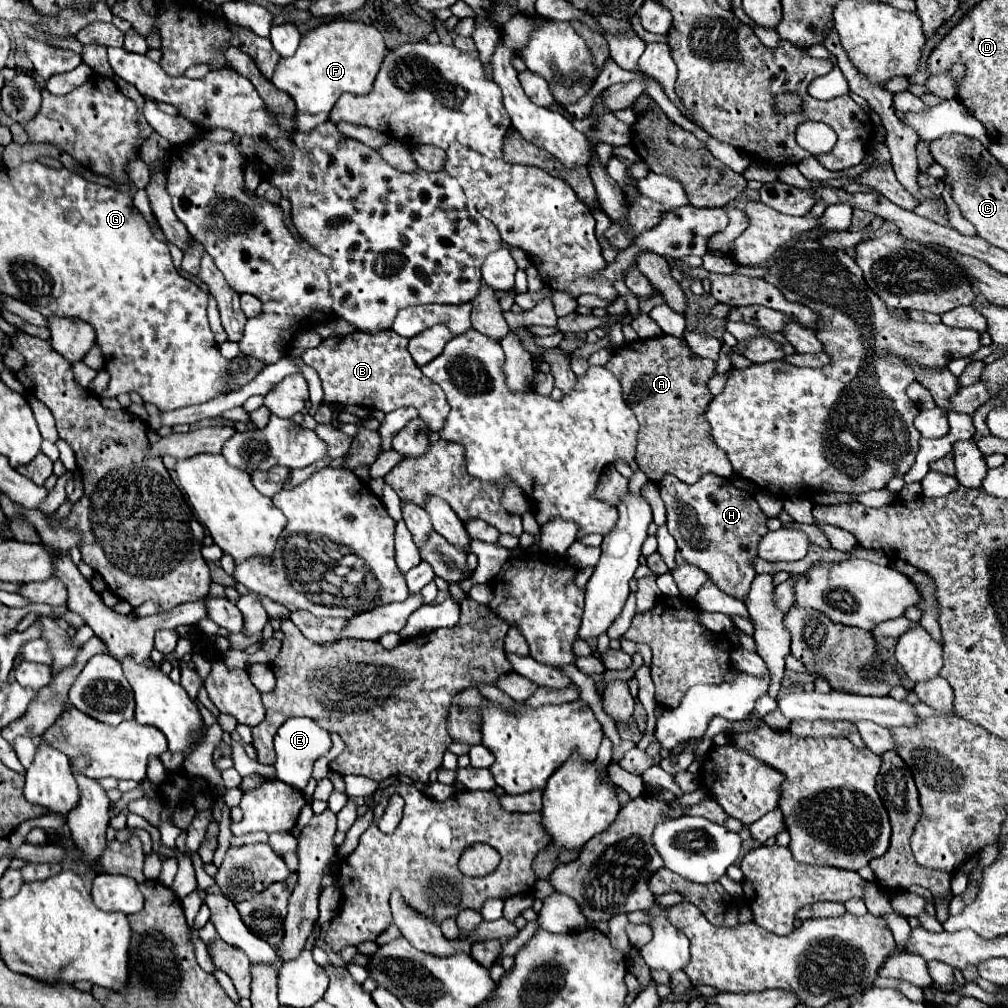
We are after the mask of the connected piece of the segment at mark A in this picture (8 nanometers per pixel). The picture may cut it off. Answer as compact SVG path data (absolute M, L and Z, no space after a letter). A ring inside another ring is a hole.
M662 335L624 343L612 351L606 369L612 369L624 381L624 397L640 423L636 463L650 481L658 483L666 473L676 475L684 483L696 483L704 473L732 477L730 461L708 437L708 423L702 417L714 399L708 381L714 377L716 361L696 355L680 337ZM674 461L680 461L682 467L674 467Z

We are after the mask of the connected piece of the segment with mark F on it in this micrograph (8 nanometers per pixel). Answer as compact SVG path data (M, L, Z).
M338 19L304 35L298 51L288 59L280 59L272 83L296 101L298 113L330 113L342 93L366 95L372 91L386 53L384 37L376 27Z

